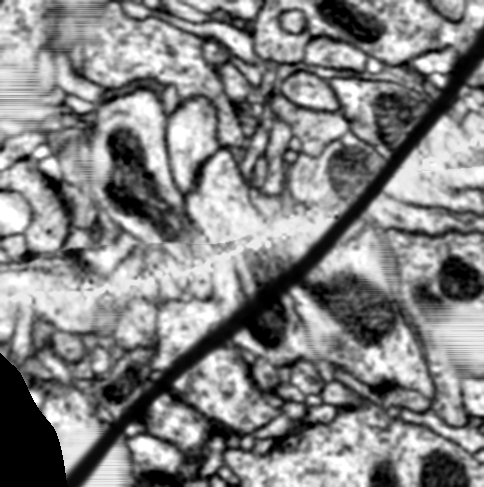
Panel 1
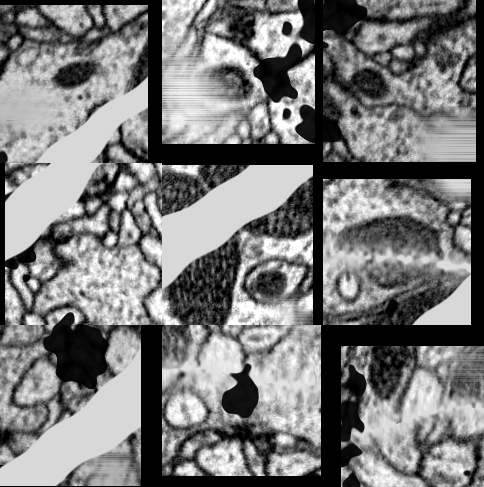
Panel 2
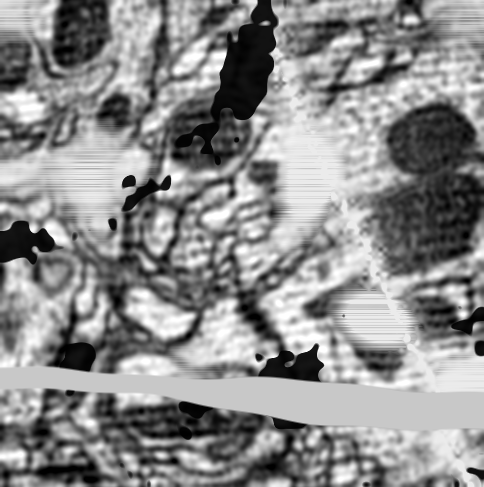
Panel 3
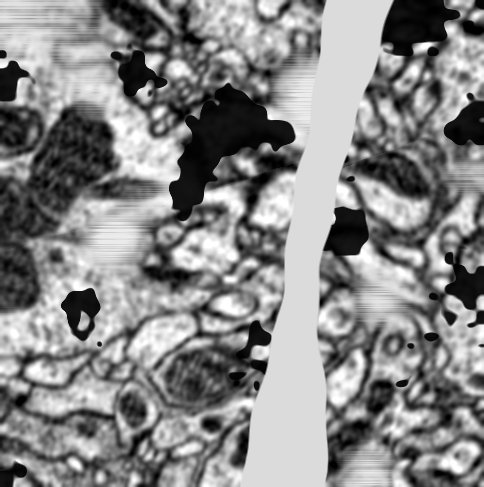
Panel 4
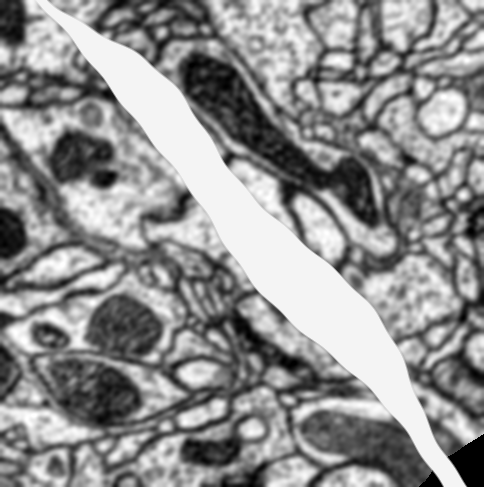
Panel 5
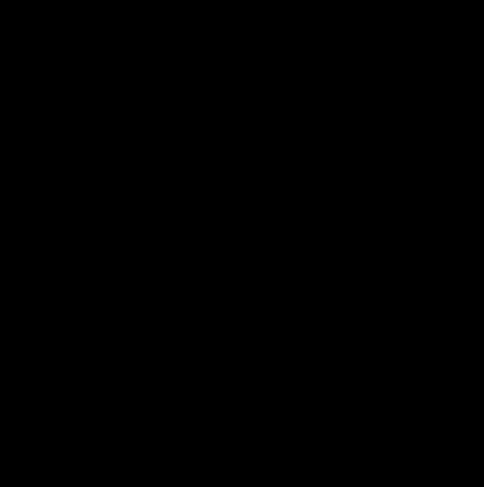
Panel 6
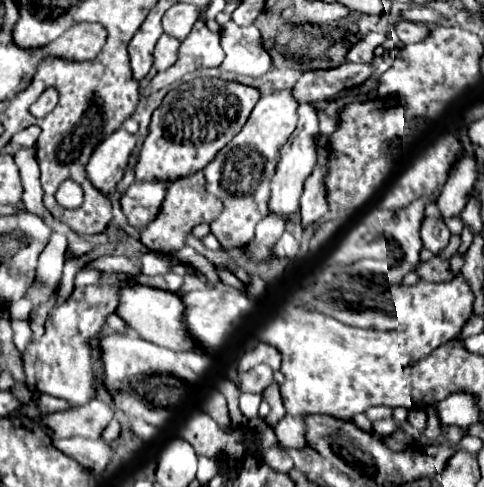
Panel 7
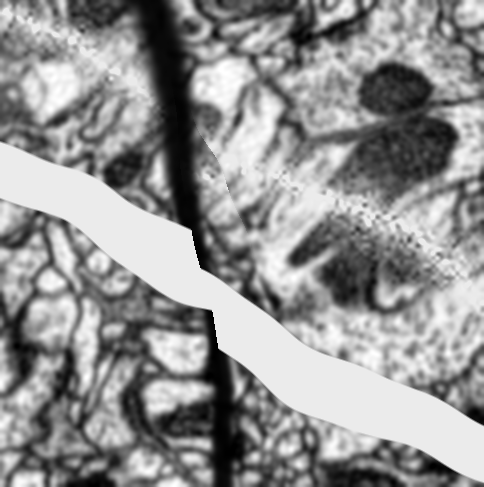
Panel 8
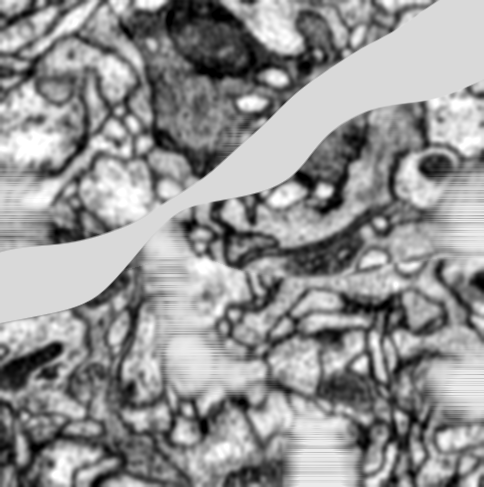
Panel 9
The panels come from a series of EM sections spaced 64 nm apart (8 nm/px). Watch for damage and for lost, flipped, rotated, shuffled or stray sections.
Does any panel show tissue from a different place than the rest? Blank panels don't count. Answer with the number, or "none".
9

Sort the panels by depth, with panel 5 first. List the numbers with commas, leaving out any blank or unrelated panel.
5, 1, 7, 8, 3, 4, 2

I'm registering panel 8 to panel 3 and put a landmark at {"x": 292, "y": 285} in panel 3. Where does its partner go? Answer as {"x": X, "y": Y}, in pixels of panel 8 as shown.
{"x": 262, "y": 238}

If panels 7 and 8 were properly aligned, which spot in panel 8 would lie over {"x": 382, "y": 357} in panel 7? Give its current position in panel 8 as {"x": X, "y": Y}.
{"x": 412, "y": 339}

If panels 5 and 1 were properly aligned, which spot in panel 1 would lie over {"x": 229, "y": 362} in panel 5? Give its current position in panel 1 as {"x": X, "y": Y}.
{"x": 282, "y": 94}

